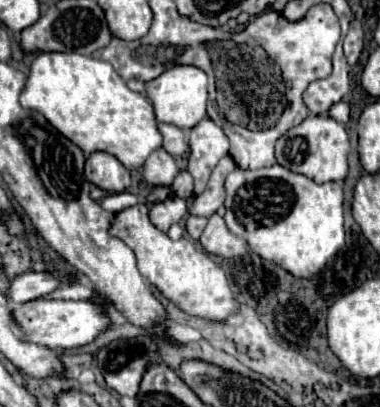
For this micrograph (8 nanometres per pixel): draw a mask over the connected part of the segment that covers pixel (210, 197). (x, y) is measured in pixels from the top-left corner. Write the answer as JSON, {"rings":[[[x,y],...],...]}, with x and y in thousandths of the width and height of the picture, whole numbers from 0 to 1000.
{"rings":[[[608,383],[582,388],[576,403],[566,408],[555,437],[550,437],[550,452],[545,452],[539,472],[508,486],[508,501],[503,501],[497,521],[513,526],[513,531],[539,531],[539,536],[561,531],[571,521],[571,511],[587,506],[587,491],[592,491],[592,462],[587,462],[592,432],[603,423],[613,423],[618,413],[624,413],[624,403],[613,398]]]}

